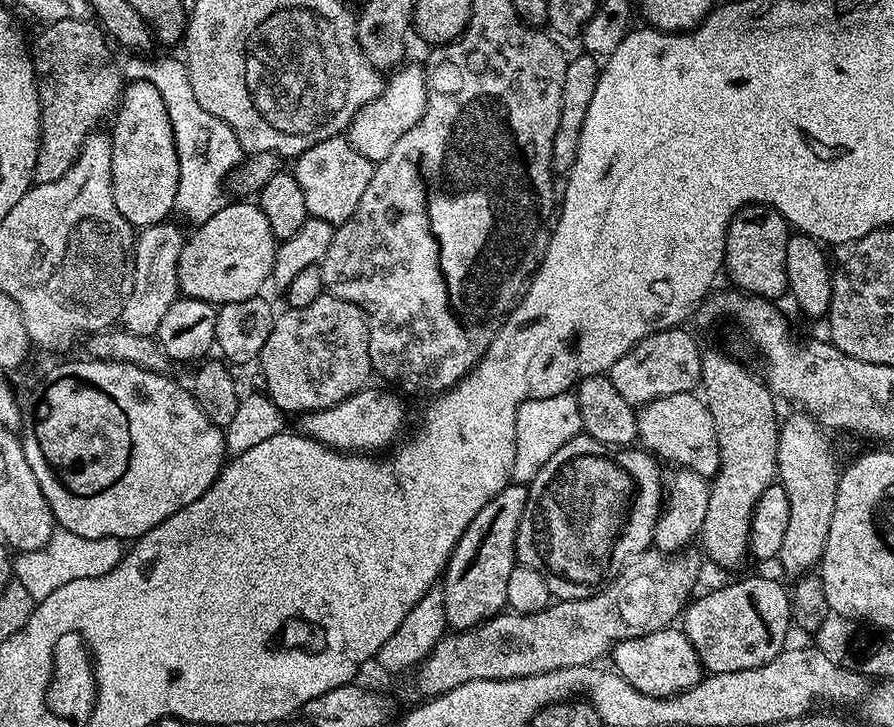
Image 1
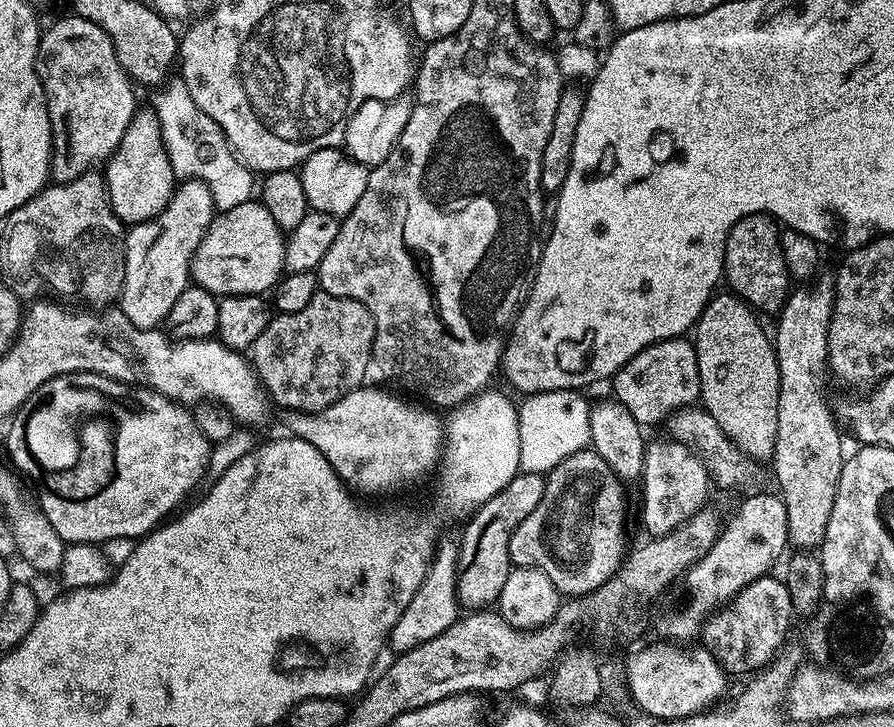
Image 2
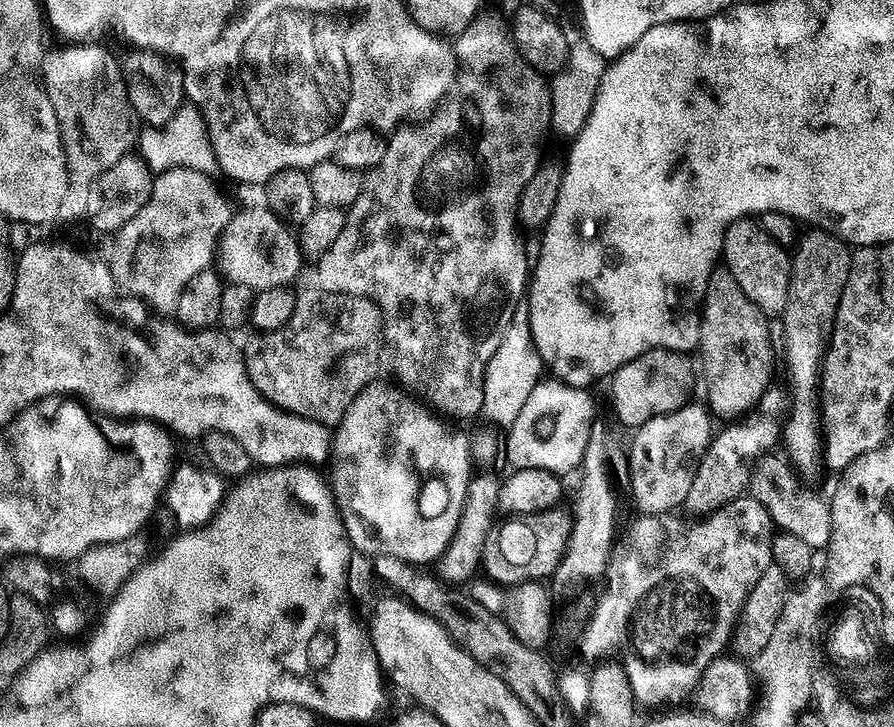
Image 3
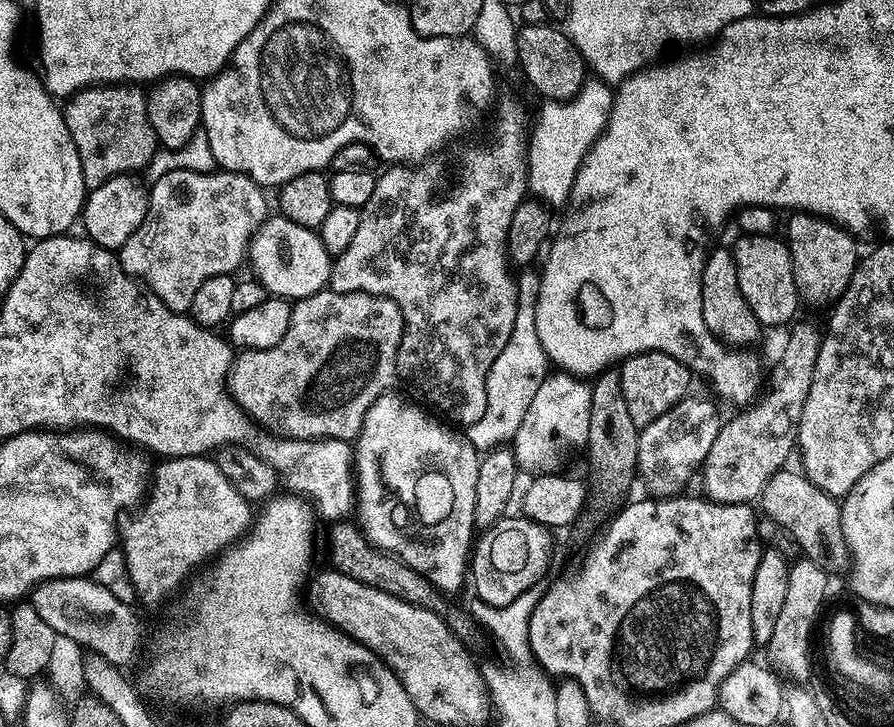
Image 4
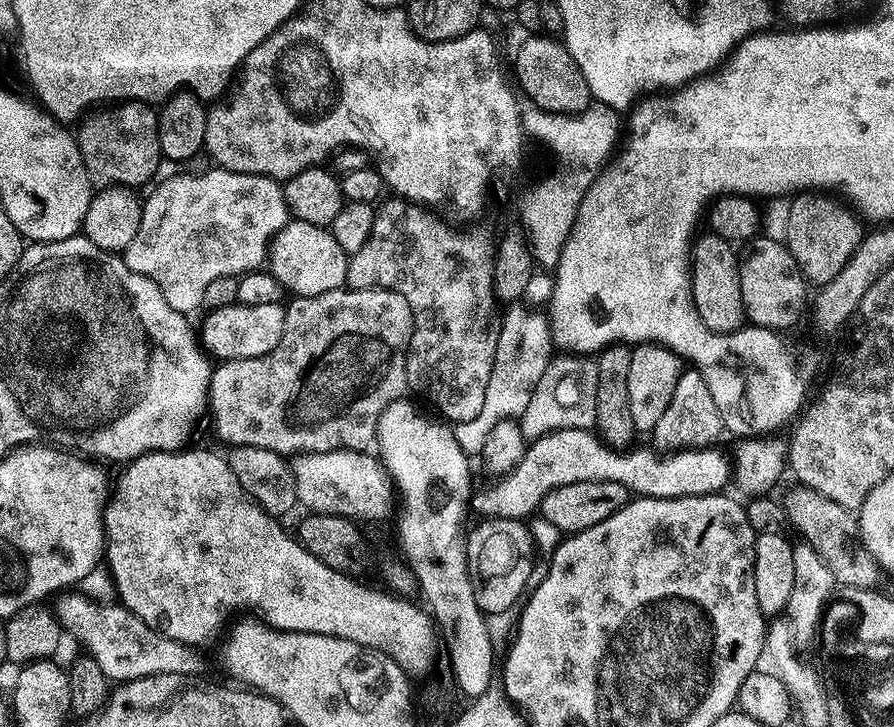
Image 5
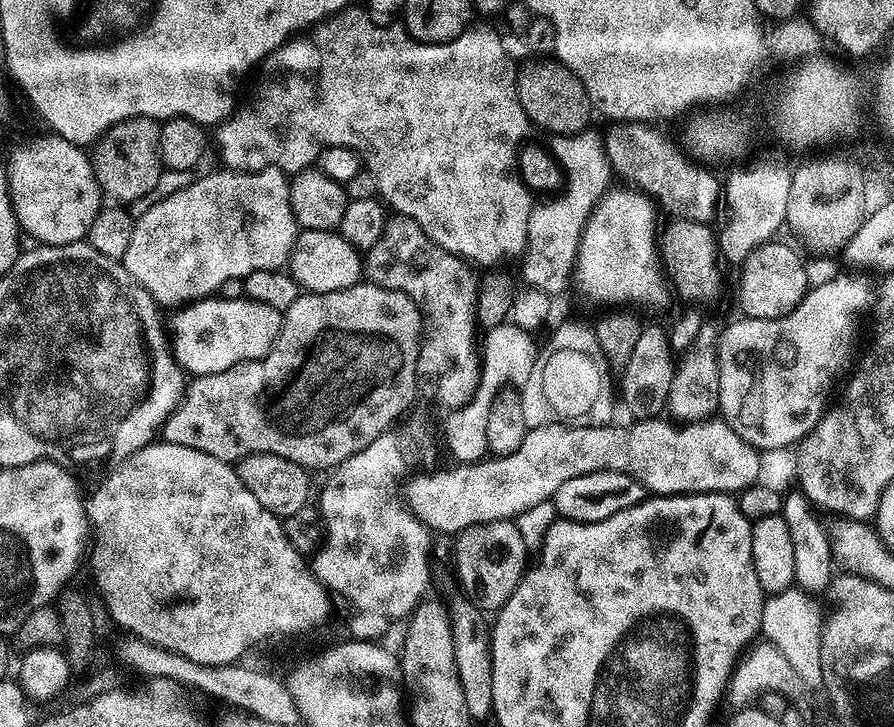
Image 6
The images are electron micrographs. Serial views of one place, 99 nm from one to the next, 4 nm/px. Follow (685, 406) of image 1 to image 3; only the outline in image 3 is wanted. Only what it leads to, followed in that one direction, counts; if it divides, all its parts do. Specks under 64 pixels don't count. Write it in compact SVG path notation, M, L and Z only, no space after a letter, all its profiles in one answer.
M768 455L759 457L755 465L757 468L754 468L747 484L747 491L758 502L762 502L762 506L766 506L768 516L777 529L794 534L794 538L802 538L802 542L806 542L806 546L814 550L827 549L832 529L832 509L829 501L825 497L823 500L820 496L800 492L796 484L797 475L789 461L783 455Z

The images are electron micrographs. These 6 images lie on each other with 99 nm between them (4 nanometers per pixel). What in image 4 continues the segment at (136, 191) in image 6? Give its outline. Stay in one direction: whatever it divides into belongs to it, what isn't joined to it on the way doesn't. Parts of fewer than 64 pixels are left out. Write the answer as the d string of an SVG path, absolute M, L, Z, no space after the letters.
M121 82L85 87L67 97L68 105L63 105L62 111L70 138L74 138L74 146L82 162L85 189L102 186L102 182L115 176L139 173L157 151L145 93L136 88L139 87Z

